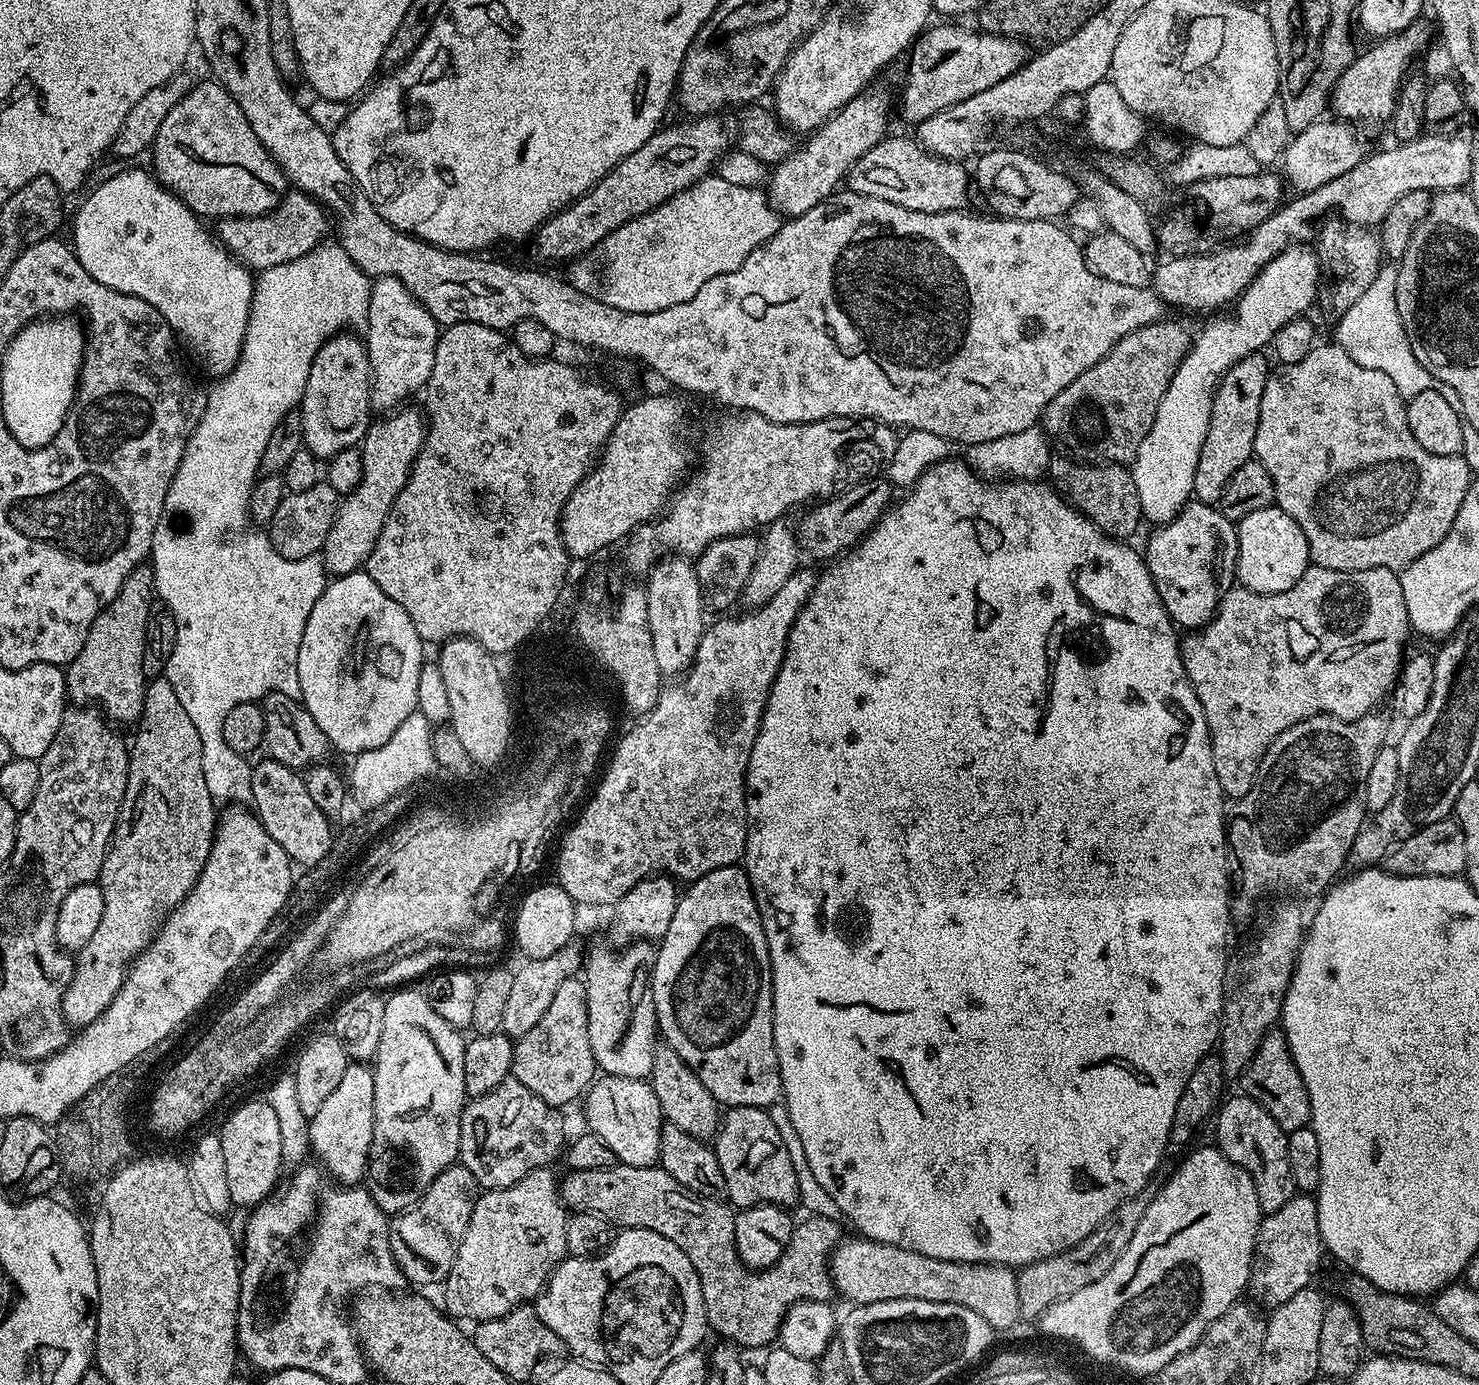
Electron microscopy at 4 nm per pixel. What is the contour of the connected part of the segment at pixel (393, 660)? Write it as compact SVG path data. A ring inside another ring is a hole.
M367 570L351 572L345 576L337 576L329 579L324 585L318 602L314 602L314 610L310 610L310 618L306 618L306 631L302 634L302 646L298 646L298 682L300 683L300 700L302 707L310 710L310 718L318 722L322 734L326 734L329 745L340 752L349 752L349 757L355 758L359 752L374 750L374 746L382 746L382 742L390 739L390 734L410 718L410 714L416 711L418 702L418 674L422 674L422 666L426 663L424 656L425 641L421 640L418 630L414 630L414 622L410 622L410 614L394 602L389 596L378 587L378 582L370 578Z

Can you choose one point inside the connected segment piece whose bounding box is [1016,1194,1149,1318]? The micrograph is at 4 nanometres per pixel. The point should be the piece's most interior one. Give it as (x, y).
(1039, 1285)

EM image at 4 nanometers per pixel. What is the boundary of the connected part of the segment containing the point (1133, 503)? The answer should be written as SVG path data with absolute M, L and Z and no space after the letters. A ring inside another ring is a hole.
M1053 455L1048 462L1046 476L1056 491L1083 516L1094 521L1107 536L1132 538L1128 536L1134 535L1136 527L1142 524L1144 511L1138 502L1138 486L1134 486L1131 467L1123 464L1085 466L1064 456Z

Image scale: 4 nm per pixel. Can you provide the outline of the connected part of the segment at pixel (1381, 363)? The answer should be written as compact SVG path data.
M1392 266L1381 267L1378 278L1370 282L1366 294L1350 306L1335 321L1336 336L1341 348L1358 362L1358 366L1366 366L1370 370L1382 370L1398 386L1398 390L1404 397L1418 394L1422 390L1430 390L1434 387L1434 381L1430 370L1414 358L1414 350L1410 350L1410 342L1406 330L1402 326L1402 318L1398 314L1398 302L1396 301L1396 269Z

